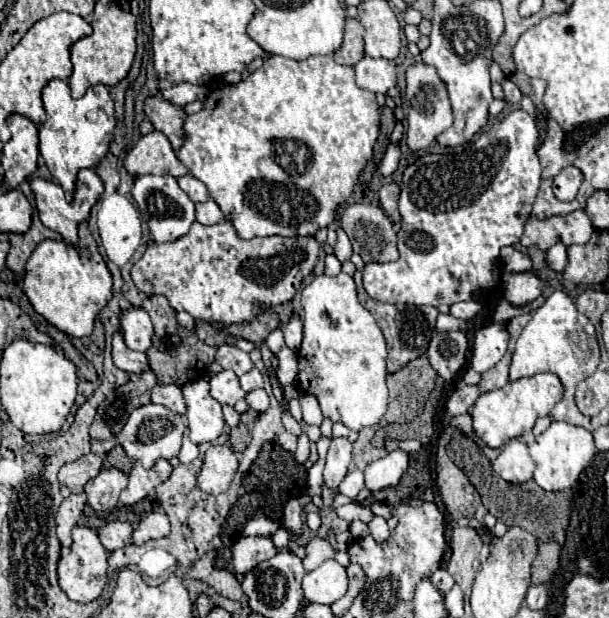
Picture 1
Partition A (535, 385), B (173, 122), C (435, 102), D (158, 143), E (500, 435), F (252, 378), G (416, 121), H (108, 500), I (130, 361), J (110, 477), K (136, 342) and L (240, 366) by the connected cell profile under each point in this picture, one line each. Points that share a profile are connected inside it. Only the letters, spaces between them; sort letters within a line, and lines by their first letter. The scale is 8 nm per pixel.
A E
B
C G
D
F
H J
I
K
L

